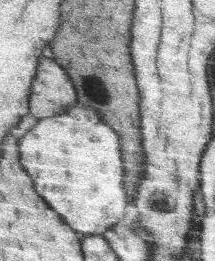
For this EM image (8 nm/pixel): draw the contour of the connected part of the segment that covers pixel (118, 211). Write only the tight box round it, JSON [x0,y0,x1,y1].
[23,102,131,236]

